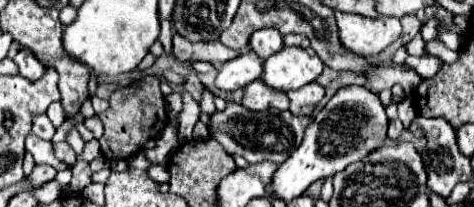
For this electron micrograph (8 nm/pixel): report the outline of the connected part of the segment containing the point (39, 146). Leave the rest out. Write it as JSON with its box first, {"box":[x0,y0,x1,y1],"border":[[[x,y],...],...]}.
{"box":[26,132,69,172],"border":[[[32,132],[26,136],[26,150],[32,152],[34,160],[36,162],[42,162],[54,167],[57,172],[69,168],[68,165],[64,164],[54,156],[54,150],[52,150],[52,144],[46,142],[46,140],[40,140],[38,136],[34,136]]]}

